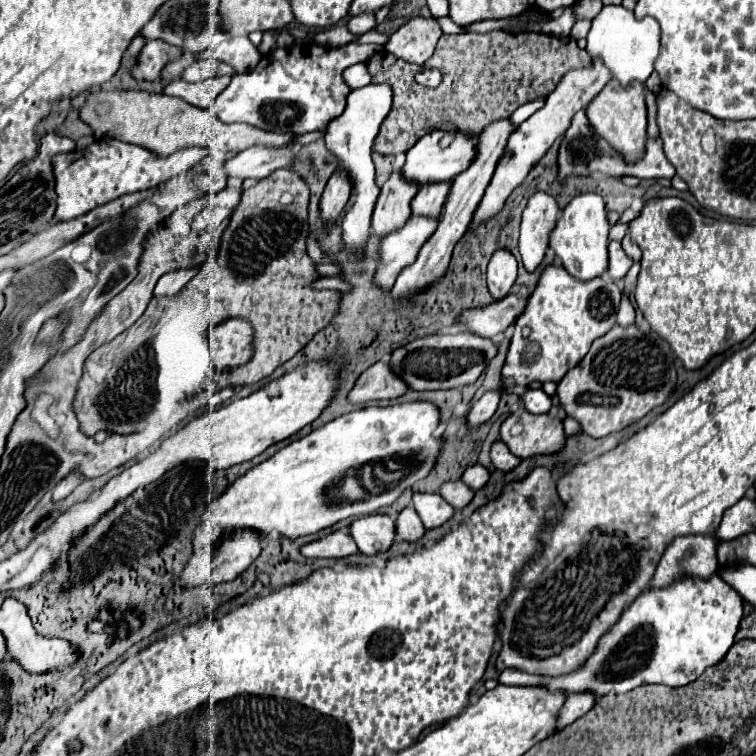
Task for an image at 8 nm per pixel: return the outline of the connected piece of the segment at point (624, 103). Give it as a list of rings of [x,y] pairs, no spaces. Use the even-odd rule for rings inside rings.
[[[610,80],[604,90],[586,106],[586,116],[602,138],[608,140],[612,148],[624,154],[630,162],[642,158],[644,142],[646,142],[646,102],[644,102],[644,86],[640,82],[632,82],[630,86],[620,86],[620,82]]]

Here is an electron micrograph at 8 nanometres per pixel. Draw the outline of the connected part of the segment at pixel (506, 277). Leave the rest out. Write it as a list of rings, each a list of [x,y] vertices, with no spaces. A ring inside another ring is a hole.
[[[498,250],[498,254],[492,256],[488,264],[488,290],[494,300],[502,300],[510,292],[516,282],[516,270],[518,262],[510,252]]]

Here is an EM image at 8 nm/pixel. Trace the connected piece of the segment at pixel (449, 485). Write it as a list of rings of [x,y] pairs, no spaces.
[[[456,480],[456,482],[446,482],[446,484],[442,484],[440,496],[442,496],[450,506],[454,506],[456,510],[462,510],[462,508],[468,506],[470,500],[474,498],[474,490],[470,490],[462,480]]]

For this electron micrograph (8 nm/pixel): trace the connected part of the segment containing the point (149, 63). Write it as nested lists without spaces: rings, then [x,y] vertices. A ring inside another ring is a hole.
[[[160,40],[146,42],[132,74],[136,80],[156,80],[162,68],[180,56],[182,56],[182,50],[176,46],[166,46],[166,42],[160,42]]]

